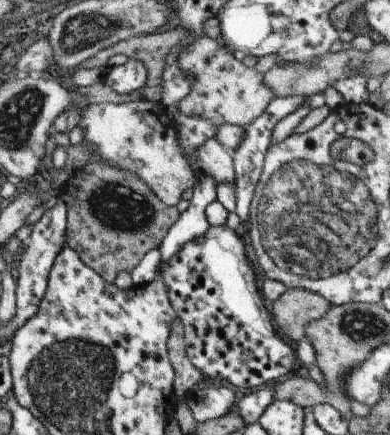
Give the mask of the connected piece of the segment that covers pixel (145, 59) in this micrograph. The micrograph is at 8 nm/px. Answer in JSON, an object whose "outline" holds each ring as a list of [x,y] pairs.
{"outline":[[[176,27],[165,32],[151,33],[146,37],[130,38],[129,40],[121,41],[119,44],[113,45],[112,47],[96,52],[91,58],[88,58],[86,61],[83,61],[76,67],[70,69],[54,67],[51,73],[54,74],[57,79],[65,76],[72,77],[73,73],[79,69],[95,70],[98,68],[106,68],[108,66],[107,62],[109,62],[109,58],[111,58],[111,56],[115,56],[115,54],[125,54],[125,56],[128,56],[129,59],[138,60],[139,62],[142,62],[144,65],[146,65],[146,69],[148,70],[148,82],[145,88],[143,88],[144,96],[148,101],[156,103],[159,102],[159,100],[162,100],[162,95],[164,94],[161,78],[164,75],[165,58],[168,56],[174,46],[180,45],[181,43],[185,42],[185,40],[187,40],[187,35],[187,29]]]}

